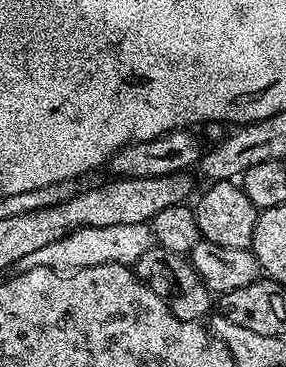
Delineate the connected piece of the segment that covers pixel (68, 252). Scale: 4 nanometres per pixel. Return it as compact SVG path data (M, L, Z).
M149 223L136 225L92 225L70 231L58 241L52 241L45 251L37 251L22 258L21 266L53 267L60 272L79 271L82 267L95 267L105 263L137 263L144 253L148 253L155 246L154 235L150 231Z

